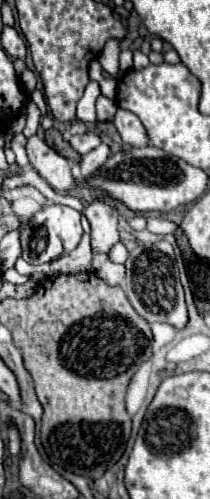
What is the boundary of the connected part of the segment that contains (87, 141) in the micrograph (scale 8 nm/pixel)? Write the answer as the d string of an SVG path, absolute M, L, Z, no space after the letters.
M85 133L85 135L73 135L69 139L69 143L79 155L87 155L89 151L93 151L101 143L101 139L95 133Z

